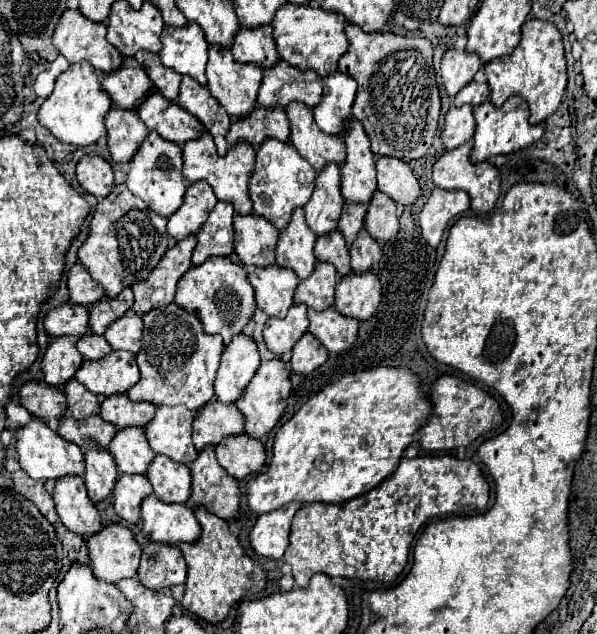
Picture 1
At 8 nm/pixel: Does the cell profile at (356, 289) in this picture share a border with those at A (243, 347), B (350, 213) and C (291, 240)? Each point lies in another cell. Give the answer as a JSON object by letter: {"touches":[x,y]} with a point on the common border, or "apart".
{"A":"apart","B":"apart","C":"apart"}

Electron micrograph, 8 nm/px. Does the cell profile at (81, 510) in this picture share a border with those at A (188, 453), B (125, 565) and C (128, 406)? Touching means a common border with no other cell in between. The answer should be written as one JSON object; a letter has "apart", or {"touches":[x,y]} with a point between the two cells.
{"A":"apart","B":{"touches":[95,532]},"C":"apart"}

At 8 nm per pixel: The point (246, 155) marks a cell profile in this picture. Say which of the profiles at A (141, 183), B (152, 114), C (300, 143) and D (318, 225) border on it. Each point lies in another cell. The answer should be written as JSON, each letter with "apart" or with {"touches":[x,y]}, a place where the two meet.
{"A":{"touches":[182,166]},"B":{"touches":[193,138]},"C":"apart","D":"apart"}

